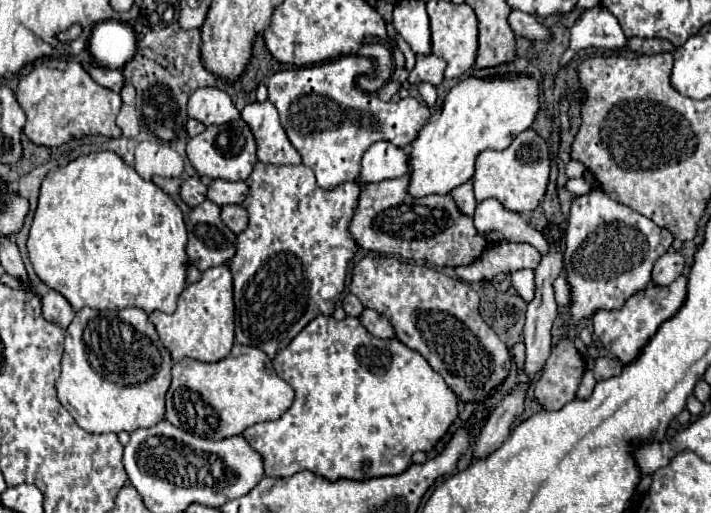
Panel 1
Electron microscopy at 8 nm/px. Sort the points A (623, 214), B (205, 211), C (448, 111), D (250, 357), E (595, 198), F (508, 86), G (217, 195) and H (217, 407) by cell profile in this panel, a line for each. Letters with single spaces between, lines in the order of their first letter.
A E
B
C F
D H
G

